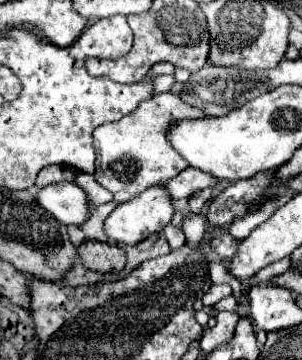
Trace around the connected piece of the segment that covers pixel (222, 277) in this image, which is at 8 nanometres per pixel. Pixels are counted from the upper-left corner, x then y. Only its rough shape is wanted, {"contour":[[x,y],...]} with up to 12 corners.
{"contour":[[209,262],[208,274],[213,284],[227,283],[233,297],[241,299],[241,283],[218,262]]}

